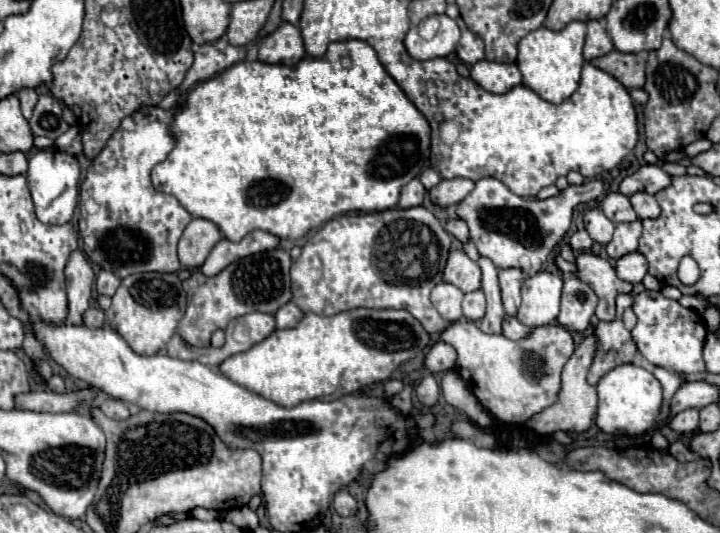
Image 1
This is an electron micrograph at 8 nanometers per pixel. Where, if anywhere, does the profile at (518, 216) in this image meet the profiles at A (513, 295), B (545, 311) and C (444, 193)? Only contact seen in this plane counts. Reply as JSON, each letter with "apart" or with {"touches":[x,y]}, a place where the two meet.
{"A":{"touches":[514,267]},"B":{"touches":[534,273]},"C":{"touches":[467,194]}}

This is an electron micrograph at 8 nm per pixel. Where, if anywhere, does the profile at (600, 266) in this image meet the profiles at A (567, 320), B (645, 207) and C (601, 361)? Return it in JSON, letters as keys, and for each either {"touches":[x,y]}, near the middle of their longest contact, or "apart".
{"A":{"touches":[591,289]},"B":"apart","C":{"touches":[616,307]}}

